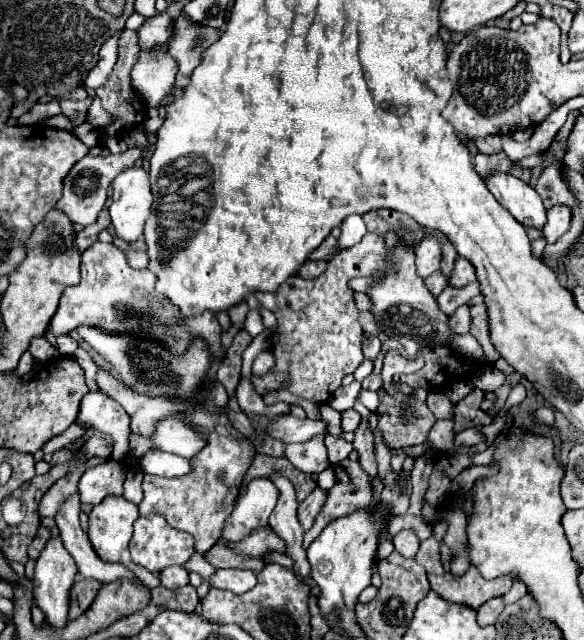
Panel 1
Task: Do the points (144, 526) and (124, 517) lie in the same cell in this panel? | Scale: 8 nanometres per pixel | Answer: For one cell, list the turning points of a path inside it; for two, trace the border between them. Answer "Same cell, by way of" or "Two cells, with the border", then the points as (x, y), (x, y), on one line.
Two cells, with the border (140, 516), (133, 525), (133, 536), (129, 543), (129, 551), (132, 560), (137, 565), (143, 566), (151, 573), (158, 574)

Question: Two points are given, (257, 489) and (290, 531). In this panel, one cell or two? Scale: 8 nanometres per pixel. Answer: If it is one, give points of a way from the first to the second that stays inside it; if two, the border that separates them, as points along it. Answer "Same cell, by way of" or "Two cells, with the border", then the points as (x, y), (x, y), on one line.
Two cells, with the border (267, 476), (274, 483), (277, 491), (279, 491), (276, 507), (269, 519), (269, 526)

